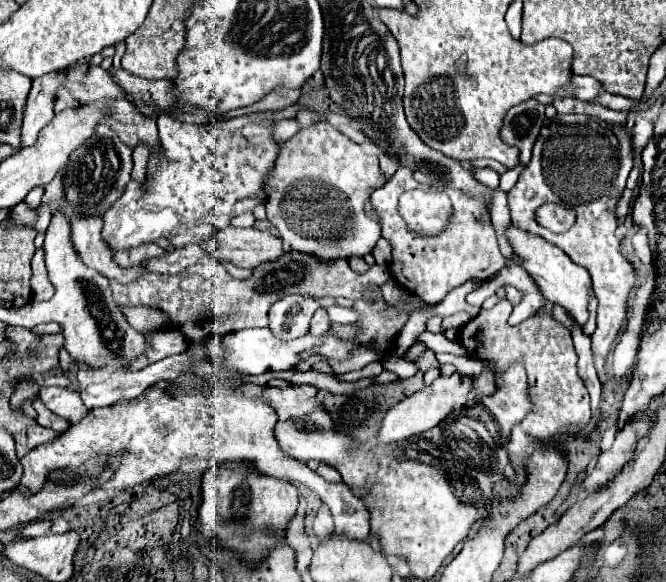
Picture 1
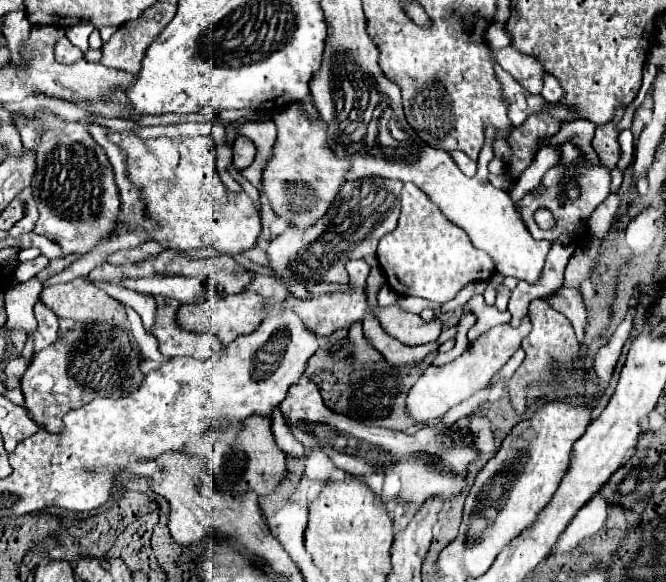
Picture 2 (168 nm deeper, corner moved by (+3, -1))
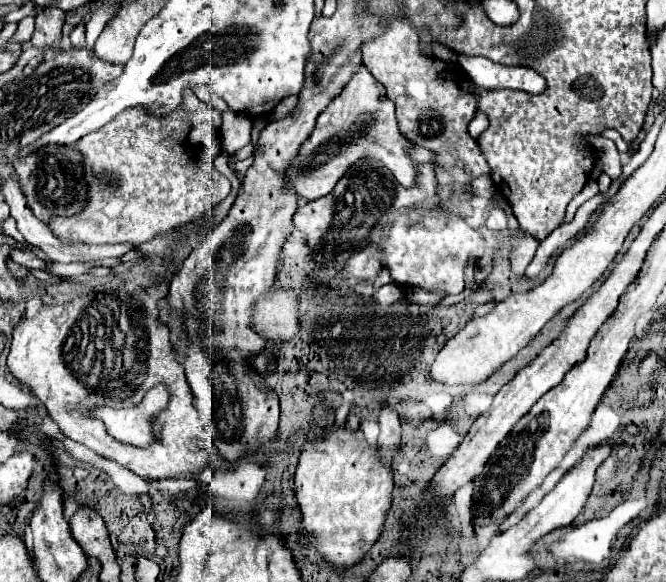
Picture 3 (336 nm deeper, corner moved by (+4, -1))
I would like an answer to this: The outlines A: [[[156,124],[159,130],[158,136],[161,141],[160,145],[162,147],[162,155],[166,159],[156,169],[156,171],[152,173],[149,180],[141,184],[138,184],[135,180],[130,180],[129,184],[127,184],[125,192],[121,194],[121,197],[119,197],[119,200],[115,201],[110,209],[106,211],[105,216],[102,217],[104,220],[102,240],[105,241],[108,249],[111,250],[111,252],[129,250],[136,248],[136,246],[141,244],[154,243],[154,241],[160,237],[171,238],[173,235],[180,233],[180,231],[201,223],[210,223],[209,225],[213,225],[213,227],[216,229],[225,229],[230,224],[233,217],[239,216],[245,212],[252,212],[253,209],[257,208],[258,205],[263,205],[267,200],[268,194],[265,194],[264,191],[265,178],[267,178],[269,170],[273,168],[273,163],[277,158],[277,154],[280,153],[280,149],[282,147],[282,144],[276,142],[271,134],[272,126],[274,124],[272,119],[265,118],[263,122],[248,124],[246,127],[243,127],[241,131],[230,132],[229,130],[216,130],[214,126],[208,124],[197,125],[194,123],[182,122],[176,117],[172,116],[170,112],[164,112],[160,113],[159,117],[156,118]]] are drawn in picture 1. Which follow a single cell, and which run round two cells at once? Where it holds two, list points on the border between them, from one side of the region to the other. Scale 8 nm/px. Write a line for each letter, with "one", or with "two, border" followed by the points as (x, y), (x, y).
A: one

